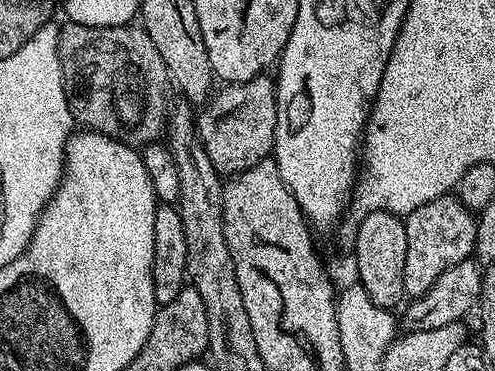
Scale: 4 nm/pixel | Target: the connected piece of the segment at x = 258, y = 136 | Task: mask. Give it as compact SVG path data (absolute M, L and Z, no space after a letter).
M263 73L252 81L223 86L223 91L219 90L199 110L203 110L199 115L197 112L198 136L204 145L204 153L208 153L208 161L212 161L223 177L233 177L271 158L276 137L278 97L275 80L268 76Z

